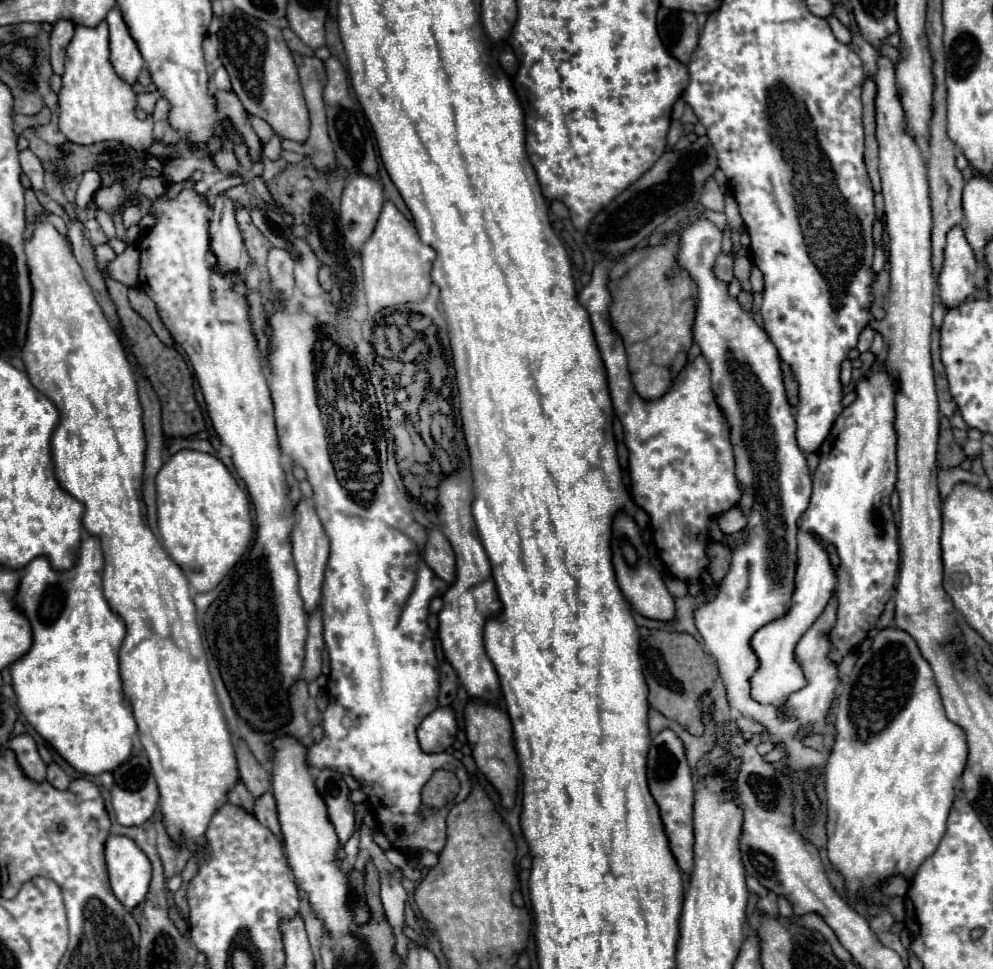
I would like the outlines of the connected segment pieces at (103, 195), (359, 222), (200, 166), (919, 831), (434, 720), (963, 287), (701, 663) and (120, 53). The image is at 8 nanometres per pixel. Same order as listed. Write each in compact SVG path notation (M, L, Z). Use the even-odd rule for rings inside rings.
M115 182L115 184L109 186L109 188L101 188L101 190L97 190L97 194L95 194L95 204L97 204L97 208L99 208L99 210L105 210L105 212L109 212L109 214L113 214L125 200L127 200L127 194L125 194L121 182Z
M365 174L347 180L341 196L341 232L351 250L359 254L383 206L383 186Z
M203 152L201 156L191 154L191 156L187 156L187 158L167 160L165 170L163 170L163 176L165 176L167 182L185 182L195 170L201 170L201 172L205 172L205 174L215 172L211 152Z
M883 628L877 632L877 636L873 638L873 644L869 650L861 652L853 672L841 682L839 688L839 704L835 708L835 730L837 730L837 738L835 738L835 746L833 752L825 764L825 792L827 792L827 854L829 860L833 862L833 866L837 870L841 870L841 874L845 876L847 882L847 890L849 894L859 892L859 888L867 894L875 894L875 890L879 888L879 884L883 880L887 880L889 876L895 874L903 874L907 880L911 880L919 868L919 864L933 854L933 850L937 850L943 834L945 834L945 824L947 824L947 816L949 810L953 806L953 800L957 796L957 780L961 778L961 770L965 768L967 762L967 742L965 742L965 732L961 730L961 726L957 726L955 722L949 722L949 718L945 716L943 704L941 704L941 696L933 678L933 670L929 666L929 662L921 656L917 642L905 634L905 630L899 628Z
M443 706L433 710L419 726L417 738L425 752L443 752L449 748L457 734L455 710L451 706Z
M955 226L947 234L945 258L937 278L937 292L945 308L957 308L975 292L975 254L965 240L963 228Z
M649 630L649 636L641 640L641 664L649 686L649 706L661 712L665 718L679 722L689 734L701 736L705 724L701 722L701 696L711 690L717 674L711 662L707 664L707 654L703 646L685 632ZM691 658L693 658L693 686L691 686ZM709 672L709 684L707 684Z
M113 8L105 20L109 24L109 50L111 50L109 60L111 60L117 76L125 84L133 86L139 80L139 72L143 68L143 58L123 22L121 10Z

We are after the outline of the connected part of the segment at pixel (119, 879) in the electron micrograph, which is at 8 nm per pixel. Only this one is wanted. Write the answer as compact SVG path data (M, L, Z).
M109 836L105 858L113 894L127 910L133 910L145 898L151 882L149 858L127 836Z

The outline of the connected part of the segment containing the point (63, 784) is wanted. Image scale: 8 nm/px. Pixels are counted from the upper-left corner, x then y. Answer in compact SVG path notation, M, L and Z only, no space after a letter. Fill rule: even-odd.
M53 762L53 764L49 764L49 768L47 768L47 782L53 786L53 788L57 788L57 790L67 790L69 788L69 776Z

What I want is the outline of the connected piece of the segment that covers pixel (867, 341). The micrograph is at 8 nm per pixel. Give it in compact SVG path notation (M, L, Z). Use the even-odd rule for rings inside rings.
M867 326L861 336L859 336L859 342L857 342L857 350L859 352L867 352L871 348L871 342L873 342L873 336L875 336L875 330L871 326Z

